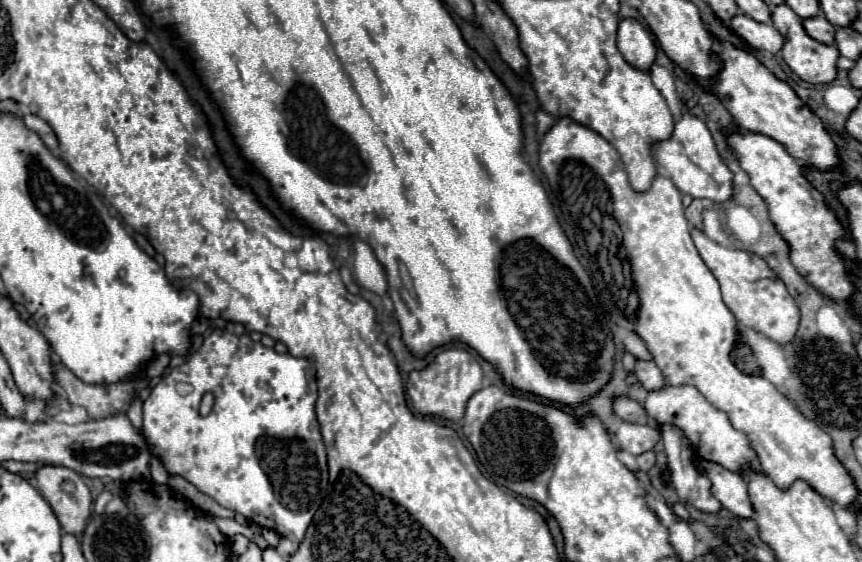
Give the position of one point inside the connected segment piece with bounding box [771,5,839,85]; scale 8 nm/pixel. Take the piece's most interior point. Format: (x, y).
(814, 62)

